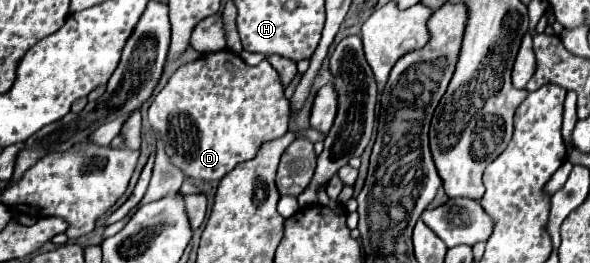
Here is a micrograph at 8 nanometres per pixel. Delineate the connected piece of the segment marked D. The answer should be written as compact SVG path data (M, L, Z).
M229 50L211 52L205 58L181 66L151 102L149 122L163 138L173 164L193 180L221 180L239 162L255 158L261 144L275 140L289 130L287 98L275 68L271 68L267 60L257 66L249 66Z

